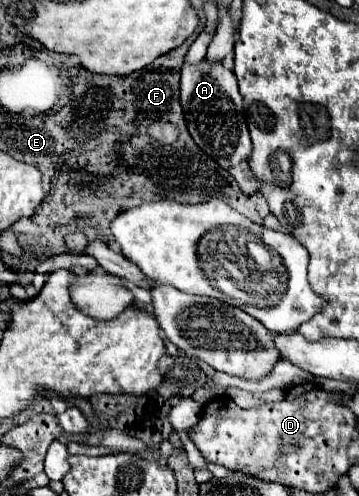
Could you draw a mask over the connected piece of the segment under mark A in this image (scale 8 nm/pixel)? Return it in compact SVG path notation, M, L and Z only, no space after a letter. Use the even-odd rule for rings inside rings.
M206 59L198 65L184 65L180 81L180 105L184 111L188 131L196 145L238 181L238 187L244 195L256 193L258 179L254 177L248 165L252 141L248 135L242 97L238 93L234 73L228 71L222 63L210 65Z

